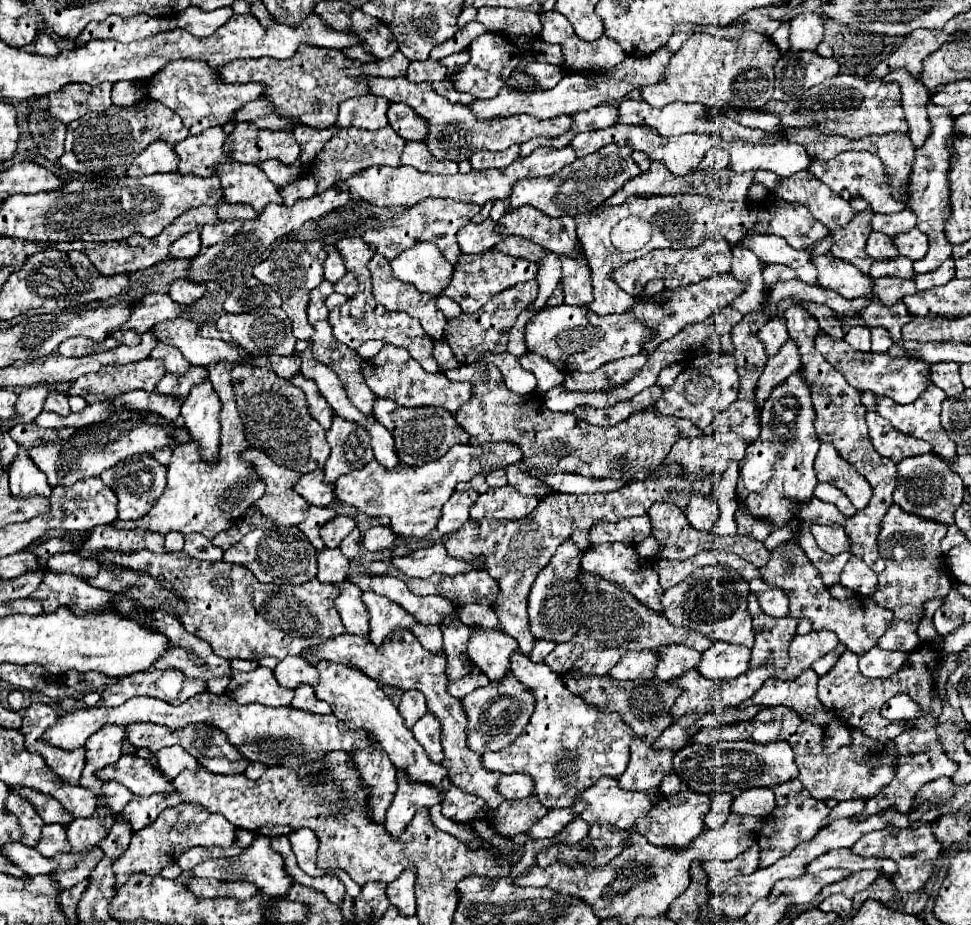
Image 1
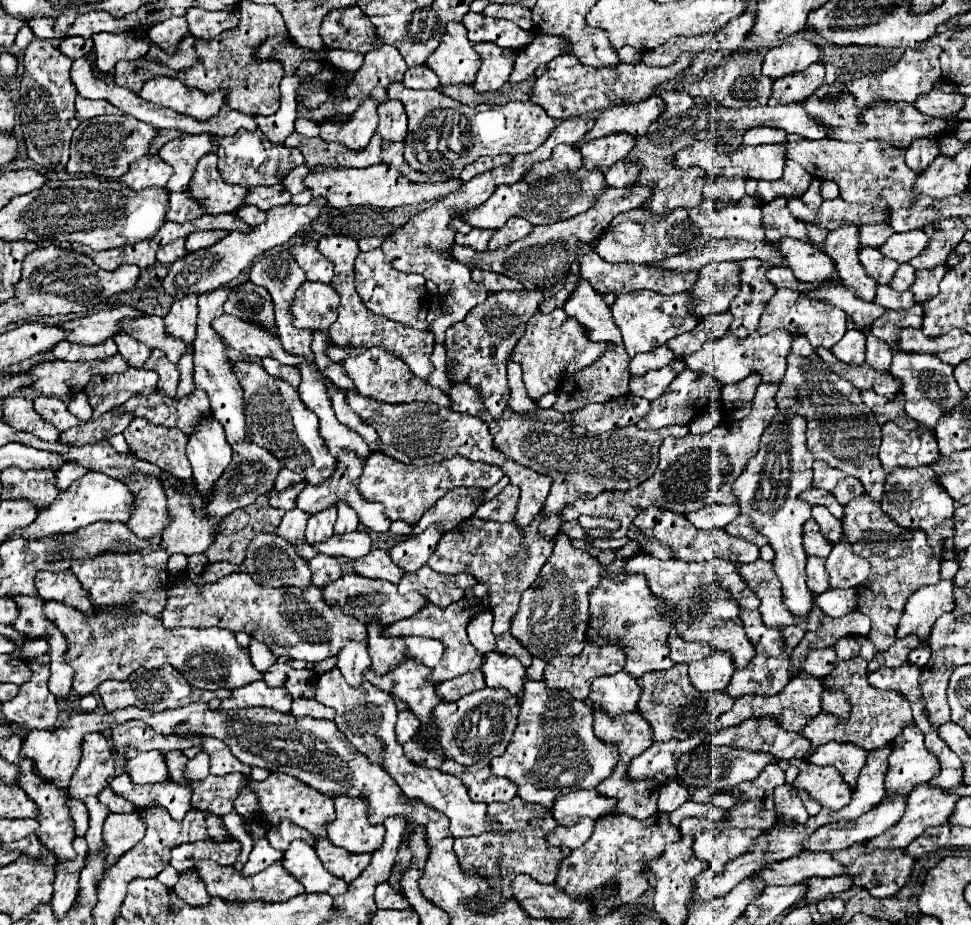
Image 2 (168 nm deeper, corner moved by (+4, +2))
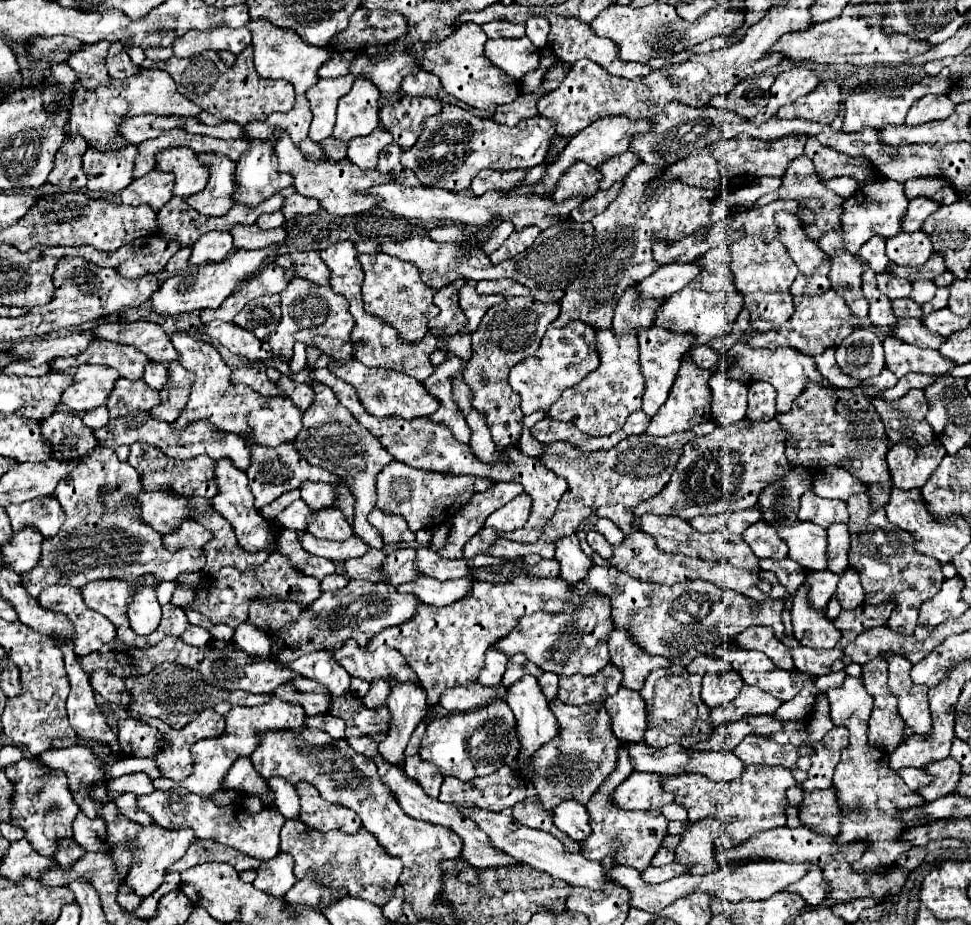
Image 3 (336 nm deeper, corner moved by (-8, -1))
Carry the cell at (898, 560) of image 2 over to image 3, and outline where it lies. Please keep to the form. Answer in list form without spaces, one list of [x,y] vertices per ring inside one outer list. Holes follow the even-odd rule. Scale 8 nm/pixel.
[[[865,493],[853,495],[853,499],[847,501],[847,509],[851,515],[849,567],[859,571],[859,579],[865,591],[865,603],[879,605],[883,601],[895,601],[897,607],[891,613],[887,627],[897,635],[913,635],[921,603],[925,599],[931,599],[941,589],[941,583],[945,579],[941,573],[941,563],[917,553],[913,547],[913,537],[889,523],[885,517],[885,509],[869,513],[869,497]]]

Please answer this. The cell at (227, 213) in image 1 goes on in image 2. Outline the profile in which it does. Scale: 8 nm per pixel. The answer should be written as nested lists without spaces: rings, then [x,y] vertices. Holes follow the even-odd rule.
[[[249,204],[237,208],[235,216],[241,218],[241,220],[245,220],[245,224],[249,224],[249,226],[257,226],[257,224],[261,224],[265,220],[265,212],[259,210],[257,206],[249,206]]]

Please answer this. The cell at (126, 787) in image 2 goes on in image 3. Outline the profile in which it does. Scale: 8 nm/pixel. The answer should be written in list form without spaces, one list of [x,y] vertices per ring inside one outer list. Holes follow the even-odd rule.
[[[153,791],[151,795],[143,795],[137,799],[139,807],[147,811],[157,825],[163,829],[193,829],[197,839],[213,839],[223,845],[229,845],[249,857],[255,859],[273,859],[279,853],[279,831],[285,823],[285,817],[279,811],[263,809],[259,813],[247,813],[243,805],[217,805],[209,797],[199,797],[193,793],[187,793],[185,797],[179,797],[175,803],[171,799],[171,791]]]

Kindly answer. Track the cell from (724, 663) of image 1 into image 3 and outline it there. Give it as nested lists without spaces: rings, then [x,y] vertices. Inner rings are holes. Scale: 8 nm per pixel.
[[[729,671],[725,675],[705,675],[701,699],[705,701],[705,705],[709,705],[709,709],[715,709],[725,703],[731,703],[739,695],[741,687],[743,683],[737,671]]]

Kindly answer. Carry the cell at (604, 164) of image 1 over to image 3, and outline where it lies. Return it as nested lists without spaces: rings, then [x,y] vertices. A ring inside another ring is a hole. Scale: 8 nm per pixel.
[[[385,183],[385,185],[377,185],[373,191],[369,191],[369,195],[377,195],[379,197],[379,207],[387,209],[395,215],[401,217],[413,217],[413,219],[449,219],[455,223],[463,223],[463,225],[487,225],[495,215],[501,215],[505,221],[511,221],[517,229],[535,225],[539,229],[547,229],[551,225],[557,225],[559,221],[567,219],[569,213],[581,205],[581,197],[573,197],[573,199],[565,199],[565,201],[553,201],[551,197],[537,197],[537,195],[519,195],[519,197],[509,197],[501,191],[489,191],[481,197],[467,197],[467,195],[459,195],[459,193],[451,193],[445,189],[437,189],[437,187],[405,187],[399,183]]]

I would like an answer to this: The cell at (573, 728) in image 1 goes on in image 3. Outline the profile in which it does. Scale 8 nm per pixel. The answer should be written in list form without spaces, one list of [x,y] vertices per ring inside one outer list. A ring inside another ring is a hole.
[[[557,699],[549,707],[561,725],[559,737],[543,745],[529,761],[529,768],[525,767],[523,772],[528,774],[529,783],[535,788],[545,809],[553,811],[559,803],[569,799],[585,805],[599,791],[601,783],[615,771],[619,759],[617,749],[621,743],[613,737],[603,703],[565,705]]]

